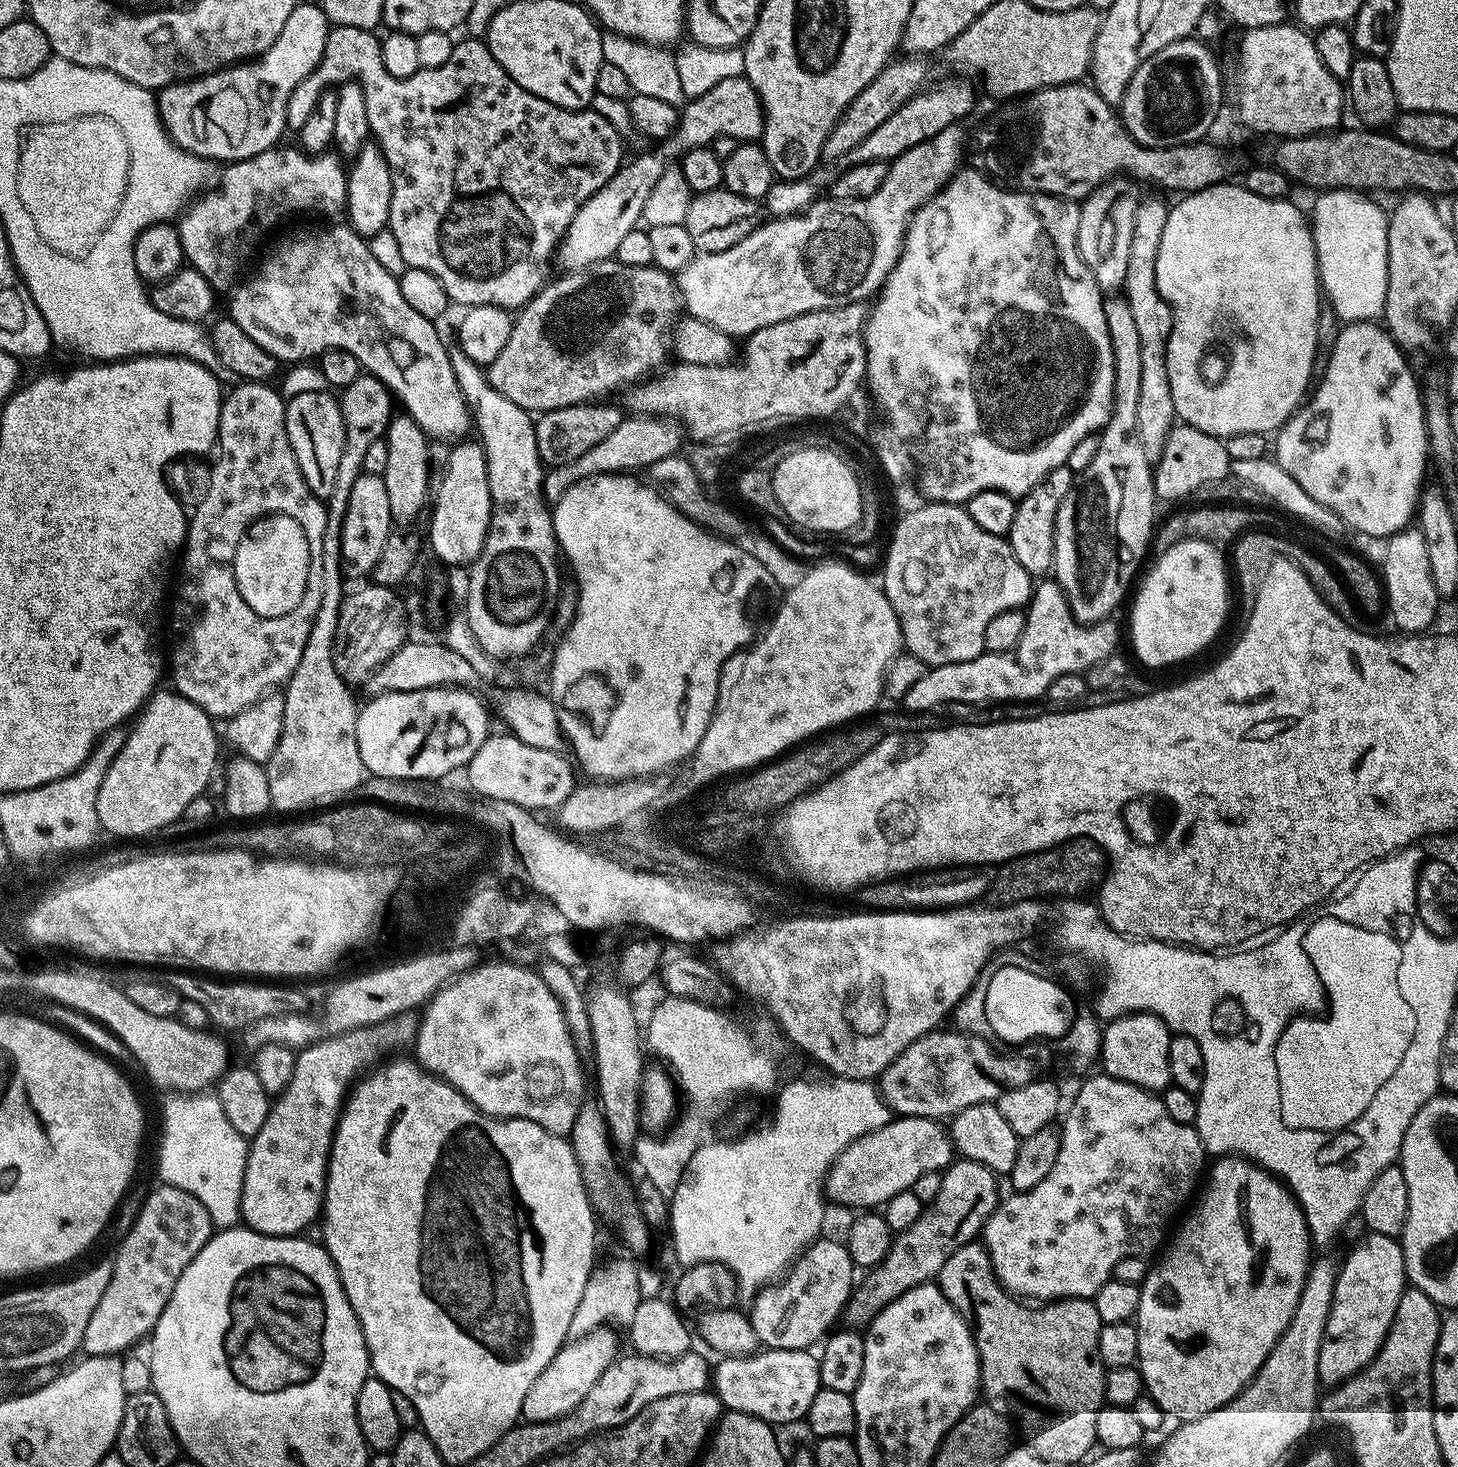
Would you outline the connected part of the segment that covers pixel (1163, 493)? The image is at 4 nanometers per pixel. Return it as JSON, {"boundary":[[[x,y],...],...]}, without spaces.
{"boundary":[[[1183,422],[1177,423],[1166,438],[1162,458],[1154,466],[1152,481],[1157,501],[1184,500],[1199,488],[1226,479],[1232,472],[1232,462],[1221,437],[1211,436]]]}

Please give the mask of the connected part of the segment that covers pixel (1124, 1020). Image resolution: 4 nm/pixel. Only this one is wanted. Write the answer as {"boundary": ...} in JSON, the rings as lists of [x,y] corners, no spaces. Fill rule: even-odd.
{"boundary":[[[1129,1012],[1103,1025],[1098,1061],[1103,1075],[1144,1088],[1147,1092],[1163,1093],[1172,1084],[1170,1078],[1170,1042],[1173,1033],[1153,1012]]]}

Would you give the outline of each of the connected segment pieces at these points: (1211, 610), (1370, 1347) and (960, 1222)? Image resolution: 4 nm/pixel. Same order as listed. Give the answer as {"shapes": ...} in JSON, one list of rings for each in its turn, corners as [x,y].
{"shapes":[[[[1185,538],[1170,546],[1170,550],[1159,553],[1155,557],[1156,565],[1148,572],[1148,577],[1140,584],[1140,589],[1136,592],[1136,601],[1132,604],[1132,648],[1136,651],[1136,656],[1148,668],[1164,668],[1167,664],[1176,664],[1179,660],[1188,660],[1191,656],[1196,656],[1216,635],[1220,632],[1220,627],[1224,624],[1224,619],[1228,616],[1228,572],[1224,569],[1224,556],[1221,549],[1214,544],[1208,544],[1205,540],[1193,540]]],[[[1368,1232],[1339,1265],[1330,1314],[1318,1354],[1320,1384],[1335,1386],[1358,1374],[1378,1354],[1406,1287],[1404,1249],[1394,1236]]],[[[953,1159],[942,1172],[942,1186],[938,1198],[926,1205],[924,1213],[905,1232],[895,1233],[890,1250],[881,1264],[877,1264],[859,1281],[846,1309],[847,1323],[860,1330],[874,1319],[894,1298],[906,1294],[919,1284],[935,1281],[940,1275],[946,1258],[964,1244],[971,1244],[984,1231],[984,1223],[996,1209],[997,1173],[991,1172],[973,1160]]]]}

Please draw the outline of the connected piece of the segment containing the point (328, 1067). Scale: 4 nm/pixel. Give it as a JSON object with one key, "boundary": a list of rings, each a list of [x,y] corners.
{"boundary":[[[394,1016],[380,1024],[328,1036],[299,1049],[290,1086],[271,1101],[262,1130],[251,1137],[248,1145],[240,1199],[241,1221],[247,1227],[267,1236],[293,1236],[303,1233],[304,1228],[319,1219],[324,1207],[332,1136],[346,1097],[361,1073],[392,1054],[387,1052],[415,1041],[418,1020],[414,1017]]]}

